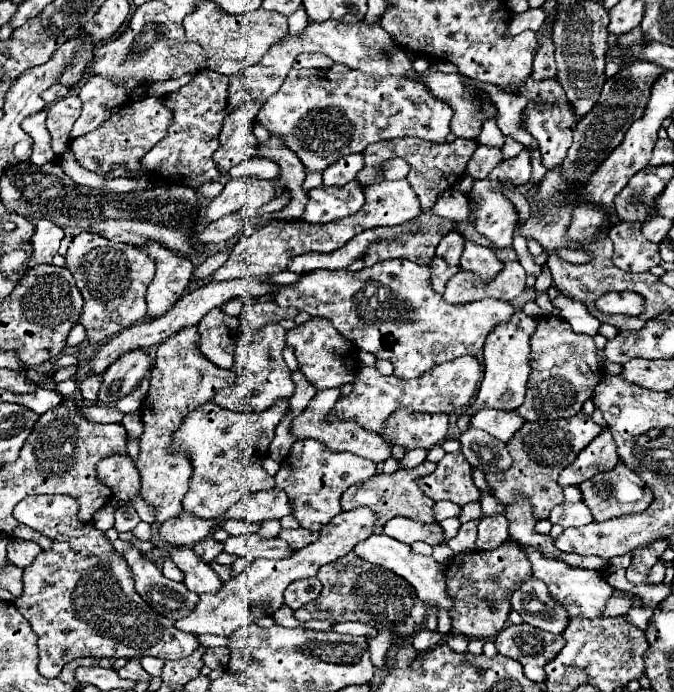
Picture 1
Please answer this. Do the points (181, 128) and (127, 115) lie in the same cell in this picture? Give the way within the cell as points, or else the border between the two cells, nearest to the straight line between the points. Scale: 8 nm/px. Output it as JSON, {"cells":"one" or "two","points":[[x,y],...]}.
{"cells":"two","points":[[149,174],[141,167],[140,160],[164,138],[173,118],[172,110],[168,110],[168,107],[163,105],[163,98]]}

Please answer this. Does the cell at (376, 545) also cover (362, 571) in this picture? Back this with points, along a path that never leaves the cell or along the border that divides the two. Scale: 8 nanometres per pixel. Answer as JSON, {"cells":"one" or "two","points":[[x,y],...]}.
{"cells":"two","points":[[354,551],[366,562],[371,562],[373,565],[391,570],[394,574],[404,578],[416,590],[418,598],[425,603]]}

